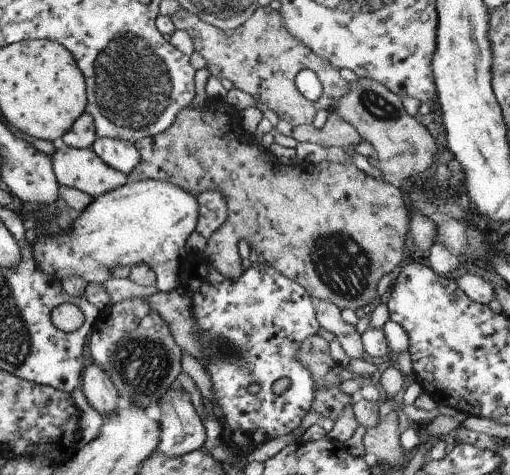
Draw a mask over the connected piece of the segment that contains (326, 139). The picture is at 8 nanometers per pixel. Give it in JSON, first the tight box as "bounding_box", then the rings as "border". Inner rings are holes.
{"bounding_box":[290,111,362,149],"border":[[[329,111],[327,119],[320,128],[306,124],[295,125],[290,136],[297,142],[307,141],[323,147],[343,149],[349,145],[357,145],[362,140],[355,128],[333,111]]]}

